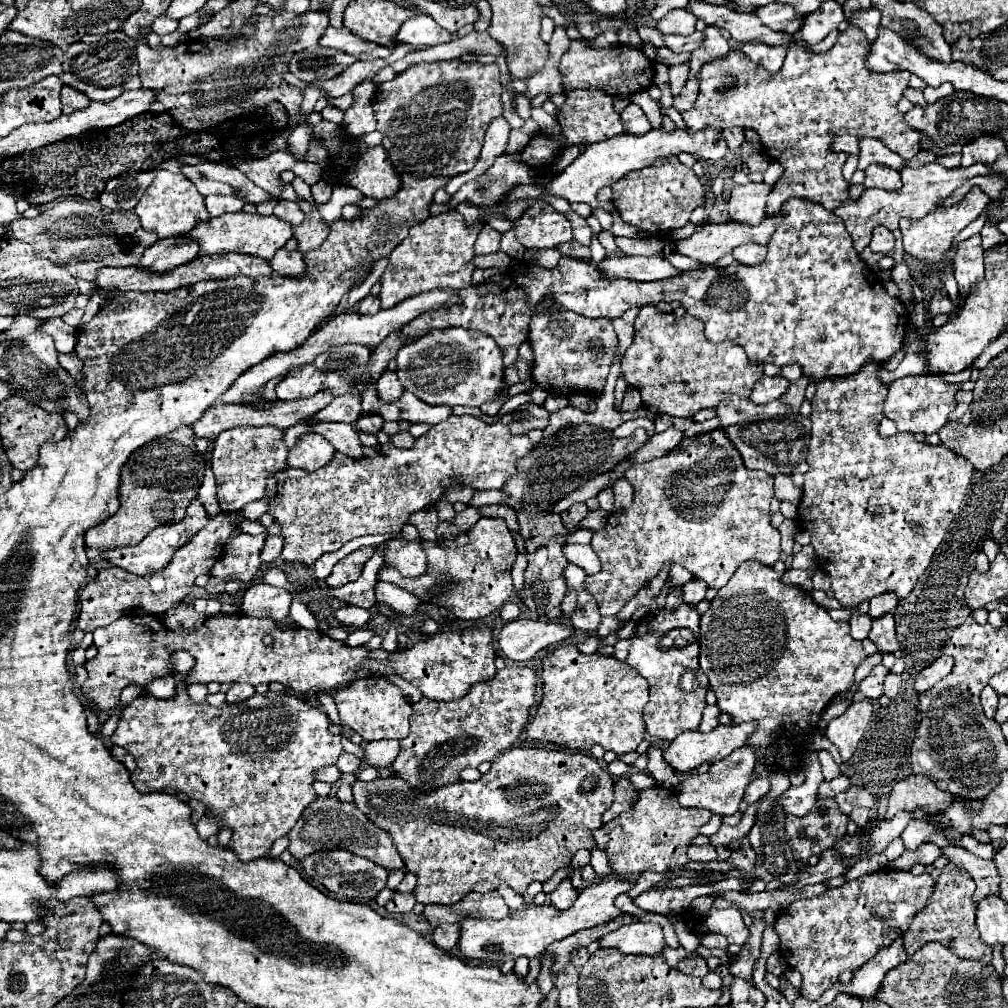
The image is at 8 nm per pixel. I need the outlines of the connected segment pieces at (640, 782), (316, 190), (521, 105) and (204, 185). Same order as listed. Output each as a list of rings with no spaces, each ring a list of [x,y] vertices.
[[[644,772],[630,774],[630,780],[632,780],[632,784],[634,784],[638,790],[648,790],[648,788],[654,788],[654,786],[656,786],[656,780],[654,780],[650,774],[644,774]]]
[[[320,180],[312,186],[314,204],[326,204],[330,200],[330,194],[332,194],[332,186],[328,186],[324,180]]]
[[[516,94],[516,100],[514,100],[514,104],[516,104],[516,112],[518,112],[518,116],[522,118],[522,120],[528,120],[530,118],[530,100],[524,96],[524,94]]]
[[[184,166],[184,176],[194,182],[194,186],[198,188],[198,192],[200,192],[202,196],[210,196],[210,194],[232,194],[232,186],[230,186],[230,184],[208,180],[206,176],[202,176],[202,174],[200,174],[196,168],[192,168],[192,166]]]

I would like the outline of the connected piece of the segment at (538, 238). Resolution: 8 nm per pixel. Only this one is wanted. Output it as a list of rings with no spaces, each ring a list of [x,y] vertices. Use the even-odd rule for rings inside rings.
[[[538,200],[520,222],[514,222],[514,232],[524,248],[556,248],[572,240],[572,226],[566,216],[544,200]]]

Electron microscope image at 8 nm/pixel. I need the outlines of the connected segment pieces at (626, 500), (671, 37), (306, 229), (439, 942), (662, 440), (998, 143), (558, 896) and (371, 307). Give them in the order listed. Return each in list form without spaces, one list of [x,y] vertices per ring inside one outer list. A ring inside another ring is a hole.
[[[620,478],[614,486],[612,486],[612,492],[616,496],[616,502],[614,502],[614,510],[626,510],[634,498],[634,492],[632,492],[632,486],[628,484],[626,478]]]
[[[694,32],[690,36],[678,36],[678,34],[662,34],[664,46],[672,52],[692,52],[702,44],[702,32]]]
[[[312,210],[312,214],[306,216],[304,222],[294,228],[294,236],[298,240],[298,250],[302,254],[318,248],[328,238],[328,234],[330,234],[330,224],[320,216],[318,210]]]
[[[440,924],[432,936],[432,942],[446,952],[450,952],[450,948],[454,944],[458,944],[458,940],[460,940],[460,926],[458,924]]]
[[[674,426],[668,428],[666,432],[662,434],[656,434],[648,444],[644,444],[640,450],[636,450],[632,454],[632,460],[634,464],[640,464],[640,462],[648,462],[648,460],[654,460],[654,458],[660,458],[664,456],[668,450],[674,450],[680,440],[684,438],[684,430],[676,430]]]
[[[978,136],[972,142],[968,142],[968,146],[962,148],[962,152],[984,152],[984,162],[994,162],[994,158],[998,158],[1000,154],[1006,152],[1006,146],[1000,138],[996,136]]]
[[[564,880],[558,884],[558,888],[550,894],[550,904],[556,908],[556,910],[568,910],[574,900],[578,898],[578,892],[574,892],[570,880]]]
[[[368,294],[364,300],[358,302],[358,312],[360,314],[376,314],[380,310],[380,298]]]

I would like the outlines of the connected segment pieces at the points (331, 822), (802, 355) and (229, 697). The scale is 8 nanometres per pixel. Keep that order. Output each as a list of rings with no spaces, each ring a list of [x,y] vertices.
[[[336,796],[318,798],[316,802],[312,802],[312,806],[308,806],[308,810],[304,810],[304,814],[300,816],[300,822],[296,822],[296,826],[290,830],[288,838],[288,850],[294,856],[294,860],[302,860],[304,856],[314,854],[318,850],[342,848],[356,856],[364,856],[384,866],[386,870],[404,870],[404,862],[400,854],[396,854],[396,848],[392,846],[388,834],[384,834],[384,830],[380,830],[378,826],[372,826],[372,822],[368,822],[368,818],[364,818],[364,814],[360,814],[360,810],[356,810],[354,804],[340,802]]]
[[[790,198],[778,212],[784,216],[784,224],[776,228],[768,242],[768,258],[758,266],[744,266],[734,262],[726,268],[702,266],[696,270],[684,270],[674,278],[666,278],[660,282],[608,282],[592,264],[560,258],[560,264],[554,270],[530,266],[530,274],[513,273],[507,275],[502,282],[486,282],[483,286],[470,286],[462,290],[464,302],[459,305],[440,308],[422,314],[412,320],[412,324],[404,326],[402,334],[408,334],[410,340],[424,336],[432,328],[450,328],[462,326],[490,334],[498,346],[504,350],[504,366],[510,366],[518,358],[520,344],[528,338],[528,326],[536,306],[552,294],[556,306],[564,310],[572,310],[586,318],[620,318],[632,306],[656,306],[658,302],[674,302],[678,300],[688,314],[704,322],[704,334],[710,342],[732,340],[742,346],[750,358],[750,362],[772,362],[778,366],[784,364],[800,364],[804,376],[822,380],[832,376],[850,376],[866,362],[868,356],[876,358],[876,362],[886,362],[894,352],[902,348],[904,332],[908,328],[908,310],[898,298],[890,298],[882,282],[872,274],[866,262],[862,262],[854,248],[852,238],[844,228],[844,222],[824,210],[824,206],[806,200],[806,198]]]
[[[232,684],[226,692],[226,702],[234,704],[234,702],[242,702],[248,700],[254,694],[254,686],[250,684]]]

